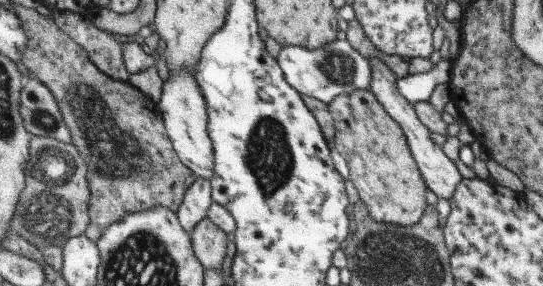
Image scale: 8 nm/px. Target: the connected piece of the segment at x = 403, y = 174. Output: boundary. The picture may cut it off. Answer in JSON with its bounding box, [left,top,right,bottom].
[329,89,428,227]

